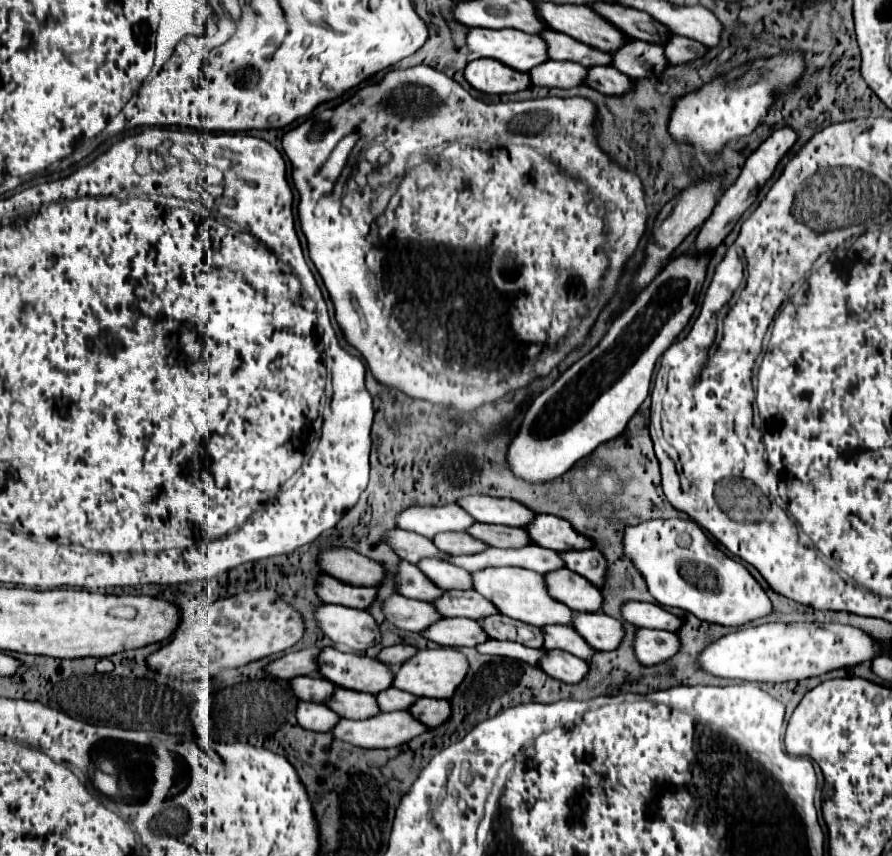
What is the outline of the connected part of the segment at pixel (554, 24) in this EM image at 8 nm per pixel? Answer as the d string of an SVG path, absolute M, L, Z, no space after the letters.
M535 3L549 29L567 33L577 41L583 41L595 49L615 53L623 47L629 37L617 29L611 21L601 17L591 7L583 5L555 5L555 3Z

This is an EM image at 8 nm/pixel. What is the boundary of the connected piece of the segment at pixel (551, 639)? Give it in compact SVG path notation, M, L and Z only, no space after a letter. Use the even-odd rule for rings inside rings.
M547 627L543 629L543 635L545 635L545 649L549 651L561 649L587 663L595 655L595 649L587 645L587 641L583 641L583 637L579 637L579 633L573 627Z

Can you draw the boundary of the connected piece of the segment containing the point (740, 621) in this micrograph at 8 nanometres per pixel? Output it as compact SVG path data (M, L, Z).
M653 519L625 529L625 555L647 581L659 605L679 607L701 621L741 627L767 617L773 605L759 581L739 563L717 549L691 519Z

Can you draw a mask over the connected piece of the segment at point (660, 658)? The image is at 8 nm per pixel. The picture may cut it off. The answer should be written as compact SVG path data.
M639 629L635 637L635 655L643 665L657 665L673 655L677 655L681 649L679 635L669 631L651 631L651 629Z

